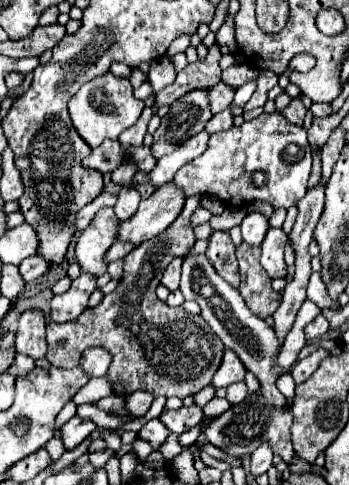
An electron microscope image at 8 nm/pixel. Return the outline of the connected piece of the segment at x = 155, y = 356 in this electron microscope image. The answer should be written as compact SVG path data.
M200 196L186 198L180 216L166 232L136 246L124 258L124 274L118 282L118 288L112 294L104 296L104 300L96 308L88 308L72 322L50 322L46 326L46 360L52 366L76 368L80 362L80 352L90 346L100 346L112 354L112 364L106 372L106 380L118 396L128 396L136 390L144 390L154 398L186 398L210 384L216 368L220 366L224 344L216 334L210 332L208 324L200 320L202 316L188 314L182 306L172 308L156 296L156 286L160 284L162 272L166 270L174 254L188 254L188 250L196 242L190 226L190 216L198 206Z

